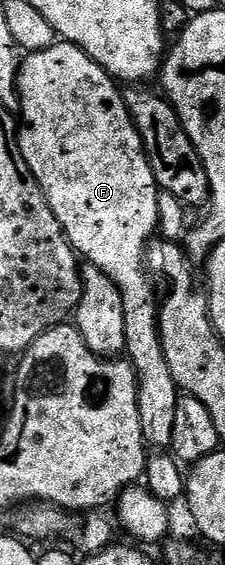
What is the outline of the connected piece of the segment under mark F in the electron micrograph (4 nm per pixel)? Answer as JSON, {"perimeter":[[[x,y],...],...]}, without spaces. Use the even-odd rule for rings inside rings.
{"perimeter":[[[54,41],[47,49],[28,52],[20,60],[17,68],[17,98],[19,100],[19,134],[17,144],[27,161],[27,165],[31,169],[31,173],[35,177],[35,181],[41,187],[41,192],[45,195],[47,205],[51,205],[51,213],[55,213],[55,217],[59,221],[63,233],[69,238],[69,243],[73,247],[73,250],[77,252],[78,256],[88,266],[103,269],[103,273],[107,273],[107,277],[111,277],[111,281],[115,281],[115,285],[123,297],[124,354],[127,356],[129,362],[133,364],[133,368],[137,374],[139,425],[143,428],[145,442],[153,449],[172,448],[173,442],[171,441],[171,436],[175,433],[175,409],[177,408],[179,398],[179,388],[175,377],[171,377],[171,369],[167,369],[167,359],[161,345],[161,334],[157,328],[159,291],[157,295],[152,281],[149,280],[151,278],[150,272],[147,270],[147,252],[149,245],[154,242],[155,236],[159,231],[157,226],[157,222],[159,221],[159,188],[155,181],[155,173],[151,173],[151,165],[145,156],[145,146],[137,132],[137,126],[133,124],[133,118],[129,115],[122,88],[119,86],[118,80],[114,79],[112,75],[108,75],[95,61],[91,61],[91,57],[87,57],[87,53],[83,53],[83,49],[79,49],[73,43]]]}

